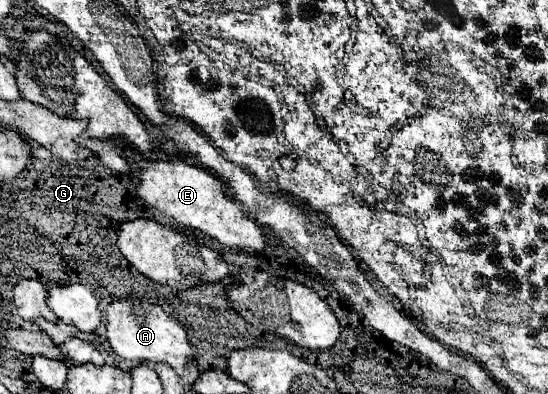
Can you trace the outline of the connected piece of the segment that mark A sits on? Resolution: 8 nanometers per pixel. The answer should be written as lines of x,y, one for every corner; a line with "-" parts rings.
120,299
106,307
106,337
116,355
126,361
138,361
148,365
166,363
182,375
188,361
194,361
194,347
188,339
186,327
166,313
160,305
144,305
140,301

